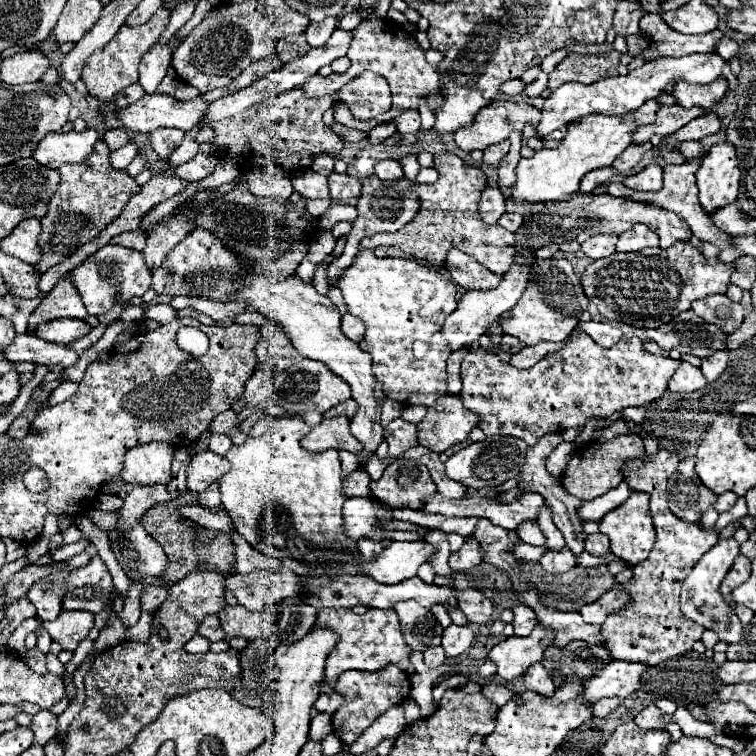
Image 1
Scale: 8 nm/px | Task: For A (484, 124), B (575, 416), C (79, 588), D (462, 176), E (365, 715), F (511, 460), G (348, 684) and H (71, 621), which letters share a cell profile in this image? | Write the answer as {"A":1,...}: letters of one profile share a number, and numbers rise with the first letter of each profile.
{"A":1,"B":2,"C":3,"D":4,"E":5,"F":6,"G":5,"H":7}

